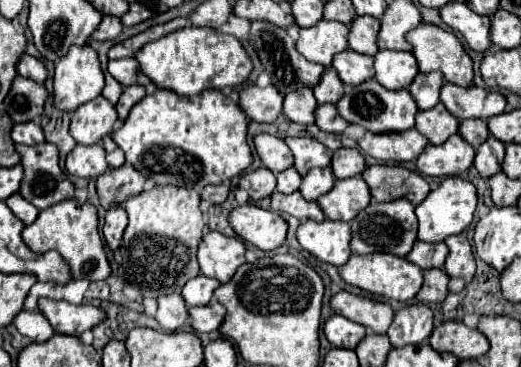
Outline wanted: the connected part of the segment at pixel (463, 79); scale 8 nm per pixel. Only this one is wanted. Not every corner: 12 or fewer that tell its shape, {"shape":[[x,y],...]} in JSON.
{"shape":[[422,22],[408,32],[420,72],[472,86],[472,58],[448,30]]}

